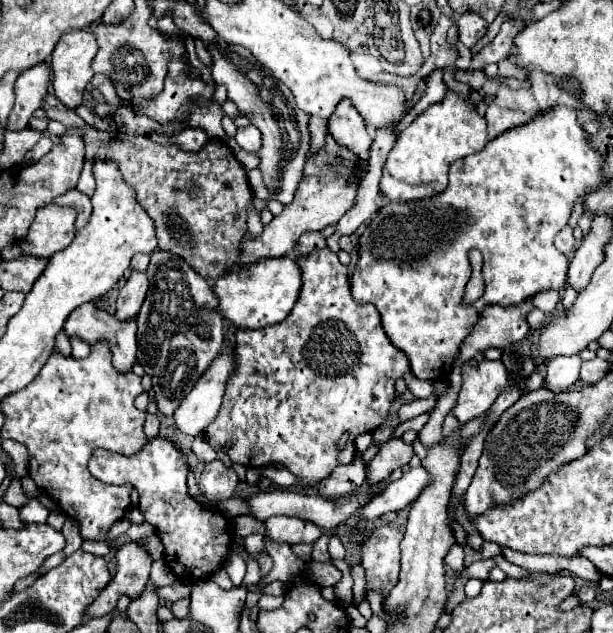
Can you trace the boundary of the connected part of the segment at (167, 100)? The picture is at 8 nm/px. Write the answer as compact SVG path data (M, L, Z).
M172 62L168 66L168 78L166 78L166 84L164 84L164 90L162 94L158 94L158 98L150 100L150 102L144 102L140 106L144 106L144 114L160 124L168 124L168 122L186 122L188 126L198 126L198 128L204 128L206 134L210 138L226 138L224 134L224 128L220 124L222 120L222 110L218 104L214 104L210 100L214 92L214 86L208 86L204 84L200 78L192 78L184 72L184 62Z

